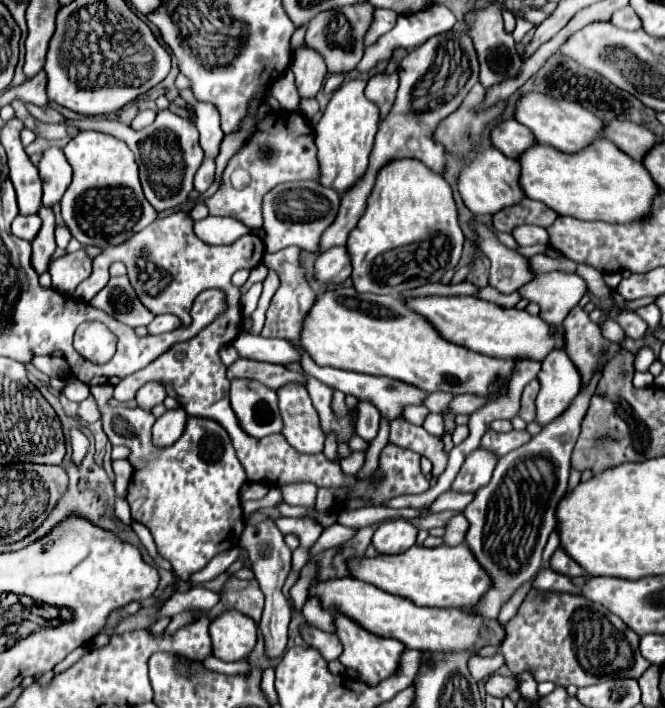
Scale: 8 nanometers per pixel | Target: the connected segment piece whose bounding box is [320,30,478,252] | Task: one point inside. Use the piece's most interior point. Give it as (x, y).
(434, 78)

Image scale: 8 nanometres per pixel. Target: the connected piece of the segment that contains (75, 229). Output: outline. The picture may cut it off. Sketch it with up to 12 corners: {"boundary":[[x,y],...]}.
{"boundary":[[80,130],[62,218],[118,246],[158,218],[122,140]]}

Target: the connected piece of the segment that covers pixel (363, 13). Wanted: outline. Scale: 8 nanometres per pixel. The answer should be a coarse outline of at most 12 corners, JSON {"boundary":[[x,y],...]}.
{"boundary":[[368,2],[320,12],[306,46],[330,74],[352,72],[372,22]]}

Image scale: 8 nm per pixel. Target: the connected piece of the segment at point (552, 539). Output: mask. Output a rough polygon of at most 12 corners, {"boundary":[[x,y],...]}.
{"boundary":[[555,528],[550,534],[542,554],[543,561],[550,560],[559,545]]}

